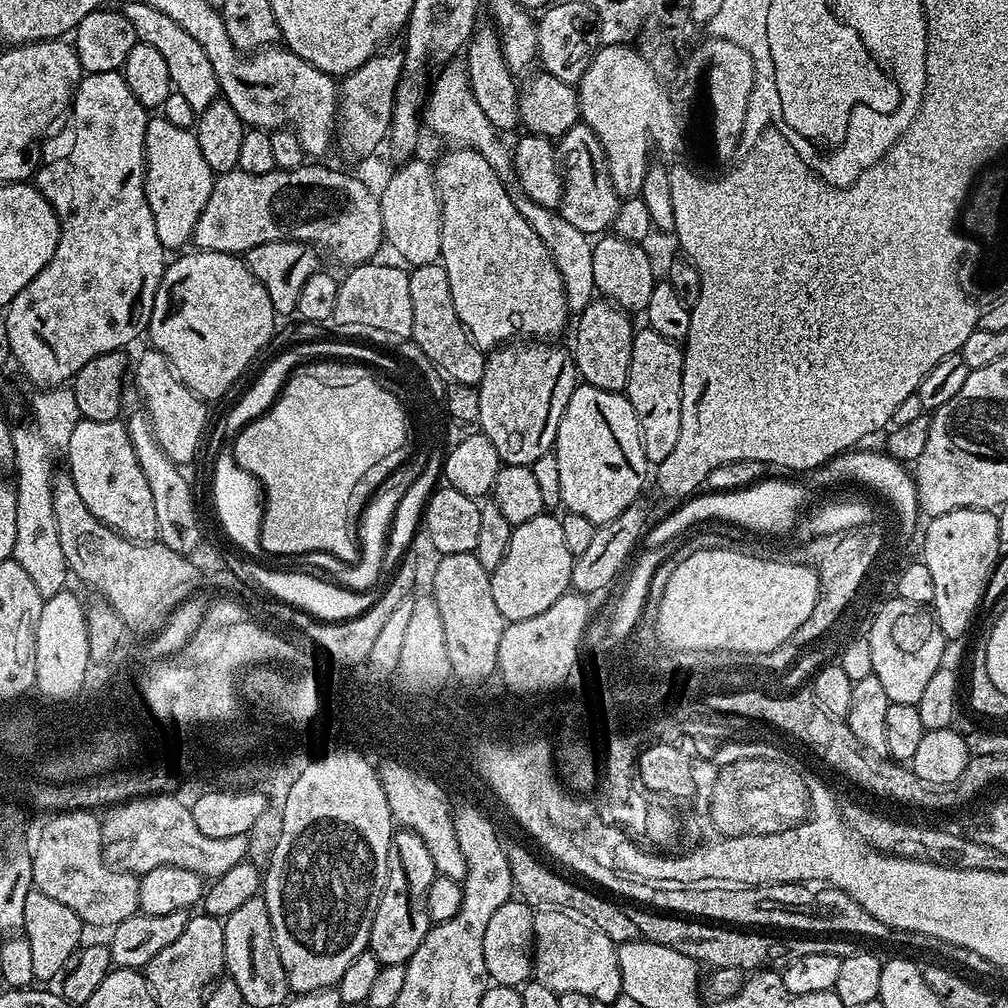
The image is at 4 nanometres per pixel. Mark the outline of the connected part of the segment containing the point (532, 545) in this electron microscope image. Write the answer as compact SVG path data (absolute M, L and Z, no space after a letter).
M541 514L538 518L530 518L530 522L515 525L506 558L502 558L490 574L494 602L505 621L534 618L534 614L542 614L542 610L554 606L554 602L569 591L573 559L570 550L566 550L559 515Z

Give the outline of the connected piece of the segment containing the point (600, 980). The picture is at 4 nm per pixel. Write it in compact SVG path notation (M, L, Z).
M544 906L533 918L534 978L542 986L550 986L555 992L586 994L598 1002L614 1002L622 995L622 974L618 966L617 945L600 927L563 908Z

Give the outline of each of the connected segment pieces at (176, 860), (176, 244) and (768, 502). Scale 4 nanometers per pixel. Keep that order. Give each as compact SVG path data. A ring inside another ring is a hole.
M176 794L137 796L105 807L99 817L105 861L113 868L133 874L158 870L158 866L178 866L194 870L205 878L221 876L226 870L245 863L248 836L206 838L206 834L194 826L191 807L178 797Z
M163 114L153 115L144 139L144 193L154 216L158 242L165 250L183 249L183 244L191 241L198 214L202 214L210 198L213 179L214 173L206 166L195 131L166 122Z
M765 478L759 480L757 484L751 484L749 488L743 488L737 492L713 492L708 490L703 494L693 495L691 498L677 503L675 505L676 509L673 512L666 513L653 528L651 525L642 537L643 543L648 548L664 548L668 546L671 540L674 540L673 542L679 541L689 530L695 529L697 526L707 525L707 520L725 520L728 524L734 524L730 526L747 530L752 534L791 533L796 527L802 509L805 507L803 504L808 500L808 492L796 481L799 479L788 479L792 480Z

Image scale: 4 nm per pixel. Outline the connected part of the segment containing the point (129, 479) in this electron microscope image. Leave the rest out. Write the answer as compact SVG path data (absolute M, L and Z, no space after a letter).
M80 419L74 426L74 434L70 434L67 455L67 471L71 472L74 486L78 486L78 494L82 497L82 502L86 502L86 507L90 509L90 514L94 514L94 518L128 540L152 542L157 539L158 518L154 518L154 498L150 494L150 482L146 482L146 474L142 474L142 466L138 466L138 454L134 454L130 434L120 420L94 422Z

